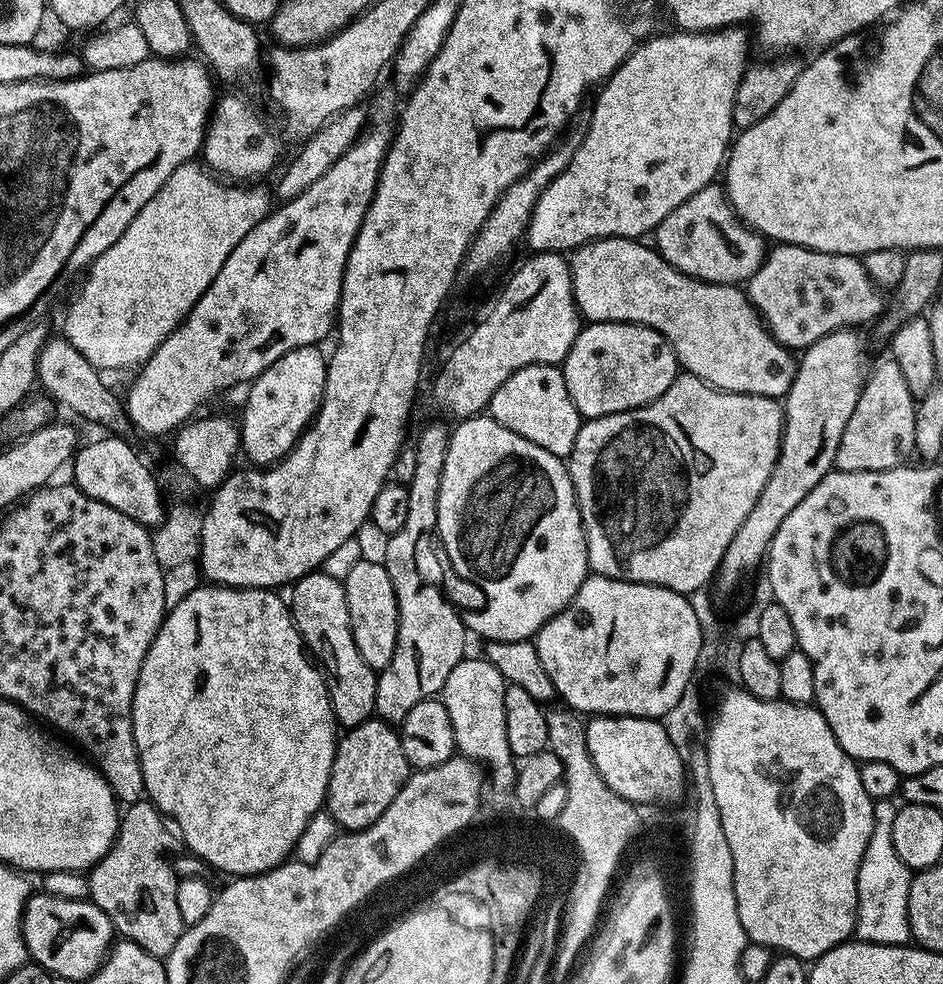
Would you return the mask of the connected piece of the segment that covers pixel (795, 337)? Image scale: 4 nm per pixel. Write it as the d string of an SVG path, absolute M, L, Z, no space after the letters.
M777 243L776 248L767 253L758 270L746 282L748 300L756 308L761 320L768 326L773 338L783 348L803 350L810 347L818 338L837 332L840 328L859 329L859 324L871 325L886 311L886 296L880 285L866 274L863 259L846 254L826 254L818 250L803 248L797 244Z

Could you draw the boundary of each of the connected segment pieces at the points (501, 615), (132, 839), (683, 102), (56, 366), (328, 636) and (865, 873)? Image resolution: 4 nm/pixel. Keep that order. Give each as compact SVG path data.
M491 415L469 416L455 426L448 438L446 466L442 466L436 530L451 571L453 568L484 595L484 608L463 613L465 629L484 636L485 641L532 640L546 621L553 620L572 601L578 586L590 574L572 476L561 457L534 446L534 442L526 442L526 438L506 430Z
M145 798L129 804L123 809L112 849L87 873L88 895L92 903L97 904L110 918L113 929L123 939L142 946L142 950L146 950L151 956L161 958L174 950L186 927L182 922L182 914L178 911L178 877L172 868L172 860L164 857L172 848L172 836L174 840L169 821L163 812L152 805L151 800Z
M733 26L731 28L718 28L714 32L685 32L683 30L672 30L669 36L659 36L659 34L653 35L651 38L644 41L643 44L639 44L630 55L628 55L622 62L622 66L618 66L618 70L614 70L614 74L609 80L604 81L602 87L595 93L596 105L592 108L592 117L588 120L588 133L584 136L584 141L579 141L576 144L576 153L570 158L570 162L566 166L566 170L562 170L562 174L558 174L553 178L546 186L546 190L538 198L538 202L534 206L532 211L532 217L528 223L528 231L526 233L526 244L532 247L533 253L537 252L559 252L561 254L571 253L577 248L581 248L582 245L588 243L590 240L601 240L607 236L631 236L633 238L644 238L644 235L651 233L662 222L662 218L666 218L670 213L674 211L678 206L682 206L682 202L686 202L686 198L690 198L694 194L698 194L698 190L702 190L705 186L713 183L721 175L722 169L726 163L726 157L730 151L730 145L734 139L734 125L732 123L732 111L734 110L734 94L738 90L738 82L744 77L744 69L749 67L750 59L748 60L748 40L750 44L750 36L748 36L743 27Z
M63 338L49 339L36 360L36 378L41 388L57 405L69 408L76 416L101 424L104 430L129 427L125 405L104 385L101 373L74 346Z
M317 570L297 580L291 585L290 592L292 621L300 631L300 639L304 641L305 649L322 669L337 725L347 730L373 719L376 711L374 694L378 672L377 669L366 666L366 658L362 658L362 654L358 654L358 646L354 646L350 610L346 610L346 590L343 583L323 570Z
M877 800L874 803L874 830L870 830L870 842L866 842L866 854L858 866L858 910L856 911L857 941L882 946L907 945L912 940L908 903L913 869L898 858L894 850L894 818L897 805L892 800Z

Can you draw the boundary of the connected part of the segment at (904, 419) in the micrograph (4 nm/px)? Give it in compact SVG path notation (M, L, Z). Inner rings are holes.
M884 354L877 364L875 361L864 380L864 389L858 398L858 406L854 406L854 414L850 414L850 422L846 422L846 430L842 430L842 442L838 442L835 471L873 472L907 465L908 455L916 452L914 418L917 403L917 397L910 394L910 388L906 386L906 378L903 377L898 362L894 362L891 354Z

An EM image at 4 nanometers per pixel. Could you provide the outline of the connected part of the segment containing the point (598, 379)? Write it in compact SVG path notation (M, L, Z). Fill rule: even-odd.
M585 323L574 338L574 346L566 354L562 365L566 378L566 390L570 390L570 398L581 417L596 420L600 416L618 414L635 408L645 408L654 402L670 386L678 375L676 355L670 342L658 330L648 328L644 324L594 324Z

